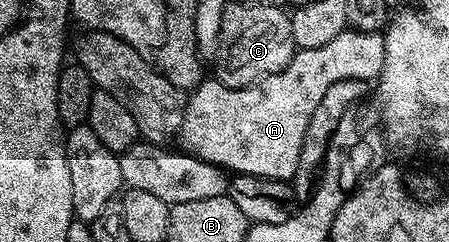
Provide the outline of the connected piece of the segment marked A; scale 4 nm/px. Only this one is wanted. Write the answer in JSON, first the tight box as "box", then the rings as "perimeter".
{"box":[178,30,387,181],"perimeter":[[[348,30],[337,34],[333,42],[317,46],[317,50],[298,49],[283,72],[266,76],[258,84],[250,84],[248,88],[230,88],[214,78],[204,79],[203,83],[187,96],[187,109],[183,115],[183,124],[179,128],[178,143],[183,143],[182,147],[190,155],[216,164],[231,174],[294,181],[305,129],[309,127],[309,118],[313,115],[313,110],[317,110],[325,90],[329,90],[333,82],[341,82],[345,78],[378,81],[385,66],[386,49],[387,41],[380,33]]]}

